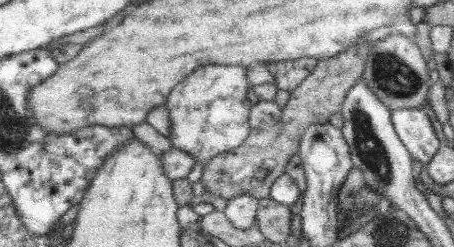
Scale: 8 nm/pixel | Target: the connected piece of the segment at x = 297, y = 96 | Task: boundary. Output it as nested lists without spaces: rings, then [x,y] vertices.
[[[373,42],[355,45],[344,57],[337,55],[322,59],[316,69],[290,93],[287,104],[282,108],[282,120],[265,129],[252,129],[246,142],[229,152],[212,158],[202,171],[201,182],[205,190],[227,201],[242,194],[252,194],[257,198],[270,197],[273,183],[286,173],[288,164],[300,152],[300,140],[312,124],[325,124],[341,110],[348,90],[360,79],[365,59]]]

